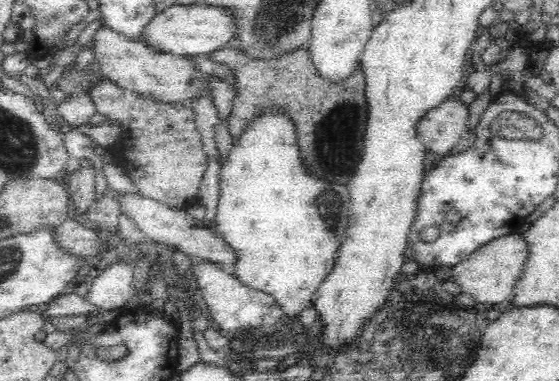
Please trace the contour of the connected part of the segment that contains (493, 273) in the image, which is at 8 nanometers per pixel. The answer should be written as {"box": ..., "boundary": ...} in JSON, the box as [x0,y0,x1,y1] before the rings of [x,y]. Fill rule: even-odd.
{"box":[450,232,528,307],"boundary":[[[518,232],[491,239],[450,271],[451,281],[460,285],[463,292],[454,299],[454,302],[473,307],[476,303],[497,305],[507,300],[513,301],[515,288],[521,279],[528,257],[527,241]]]}

